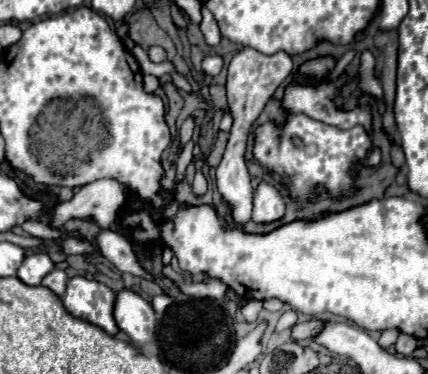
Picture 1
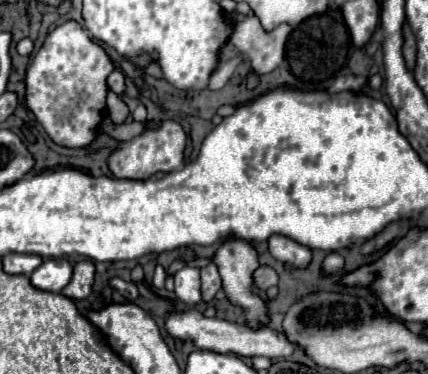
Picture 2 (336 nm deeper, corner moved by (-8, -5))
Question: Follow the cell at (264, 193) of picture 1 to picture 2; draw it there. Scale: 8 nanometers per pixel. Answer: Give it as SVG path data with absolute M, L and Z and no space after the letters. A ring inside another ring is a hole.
M272 236L268 240L268 246L270 246L270 254L292 266L292 268L306 268L312 260L312 250L306 248L306 246L300 246L298 242L292 242L290 238L284 238L284 236Z

